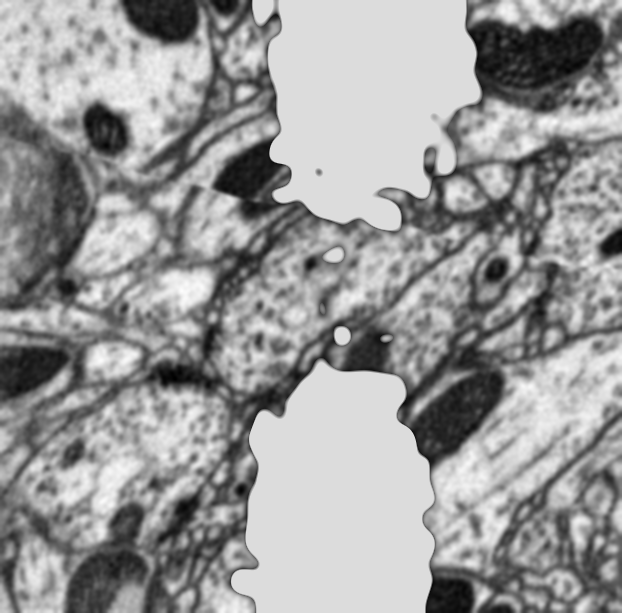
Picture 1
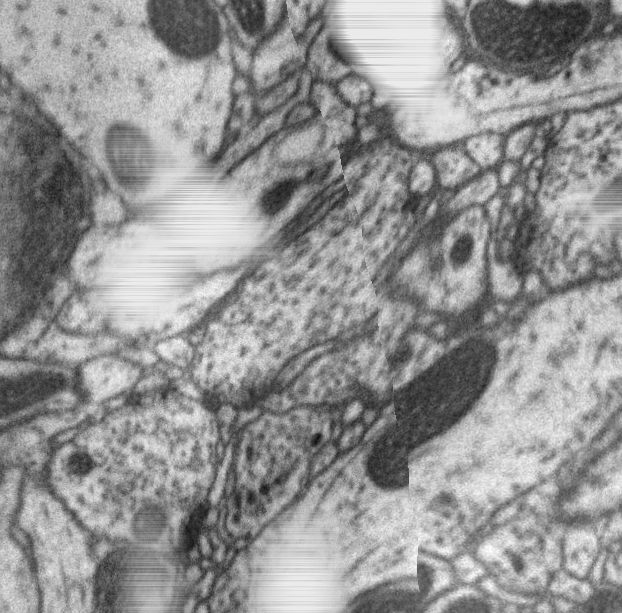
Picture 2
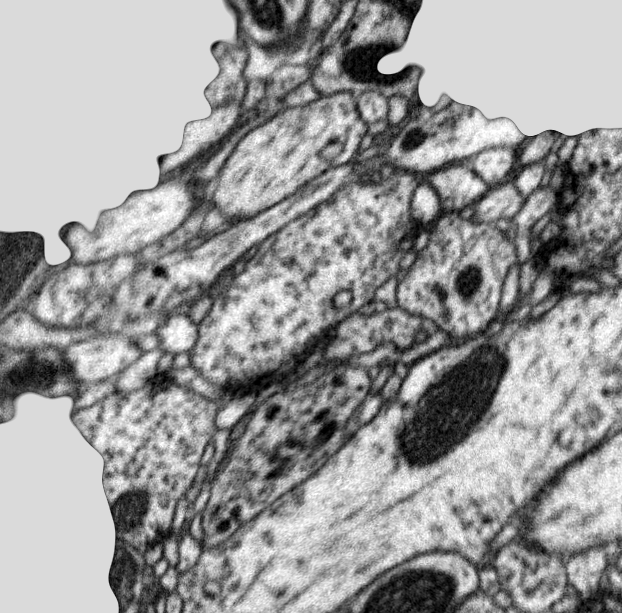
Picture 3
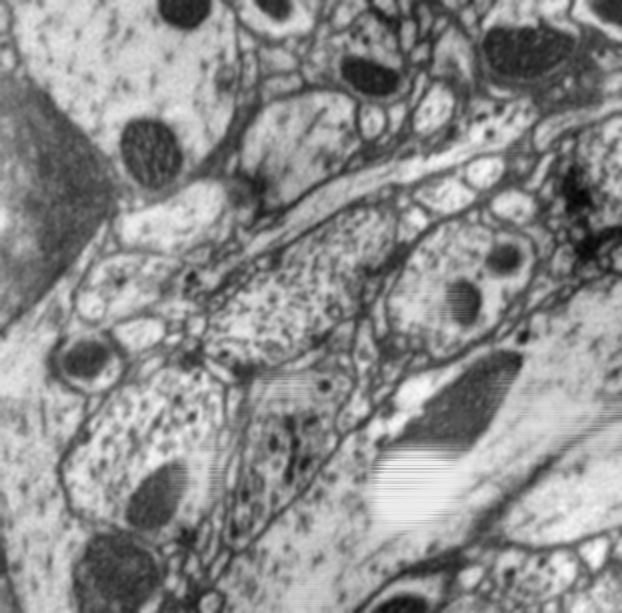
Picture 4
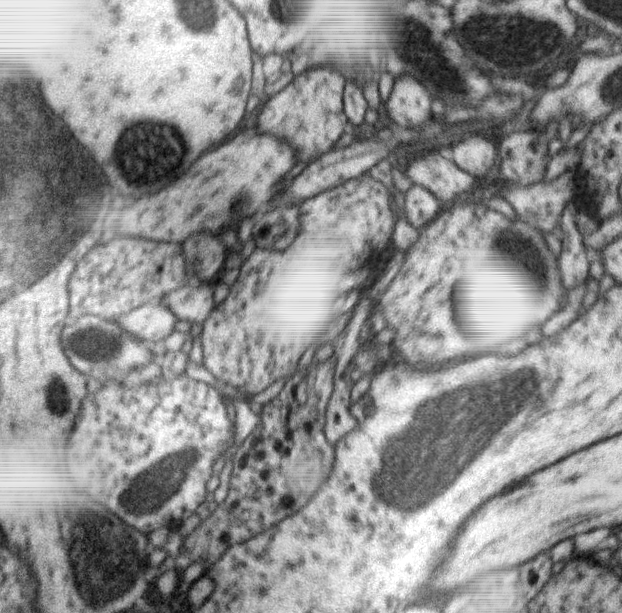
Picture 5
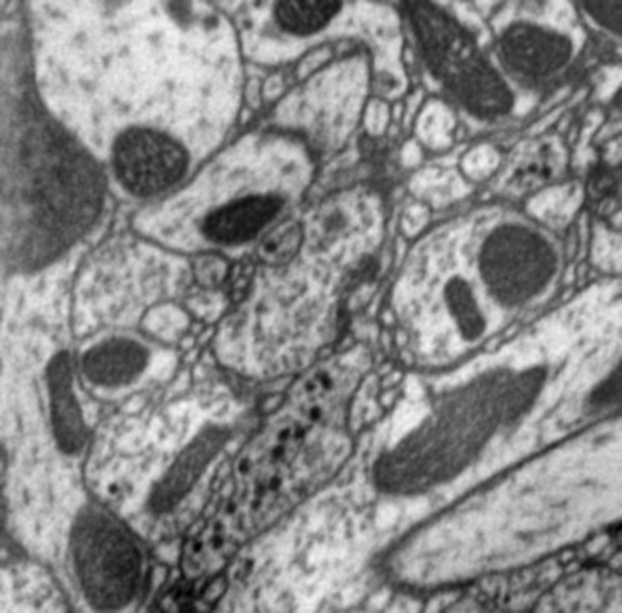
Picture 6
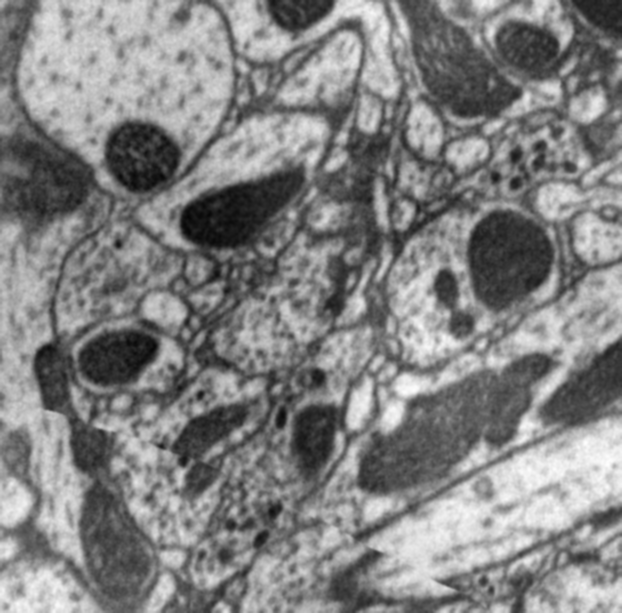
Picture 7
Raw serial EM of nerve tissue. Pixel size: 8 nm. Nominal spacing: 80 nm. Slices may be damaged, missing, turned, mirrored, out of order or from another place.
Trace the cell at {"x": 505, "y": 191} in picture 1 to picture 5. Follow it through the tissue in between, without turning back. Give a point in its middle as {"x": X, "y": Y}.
{"x": 476, "y": 157}

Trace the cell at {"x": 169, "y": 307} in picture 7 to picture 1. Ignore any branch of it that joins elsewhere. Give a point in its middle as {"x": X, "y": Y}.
{"x": 109, "y": 360}

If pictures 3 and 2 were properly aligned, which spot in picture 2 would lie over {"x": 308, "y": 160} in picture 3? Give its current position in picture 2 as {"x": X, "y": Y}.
{"x": 301, "y": 185}

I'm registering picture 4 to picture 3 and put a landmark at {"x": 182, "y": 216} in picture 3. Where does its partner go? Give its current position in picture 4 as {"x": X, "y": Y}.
{"x": 197, "y": 229}

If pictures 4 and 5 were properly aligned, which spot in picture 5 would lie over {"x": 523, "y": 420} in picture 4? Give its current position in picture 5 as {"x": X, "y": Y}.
{"x": 528, "y": 437}

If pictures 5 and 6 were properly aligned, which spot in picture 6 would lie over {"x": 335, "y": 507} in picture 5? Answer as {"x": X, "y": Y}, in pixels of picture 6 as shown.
{"x": 334, "y": 490}

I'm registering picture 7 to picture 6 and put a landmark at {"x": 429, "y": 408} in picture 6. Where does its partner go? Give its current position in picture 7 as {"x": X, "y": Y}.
{"x": 417, "y": 402}

